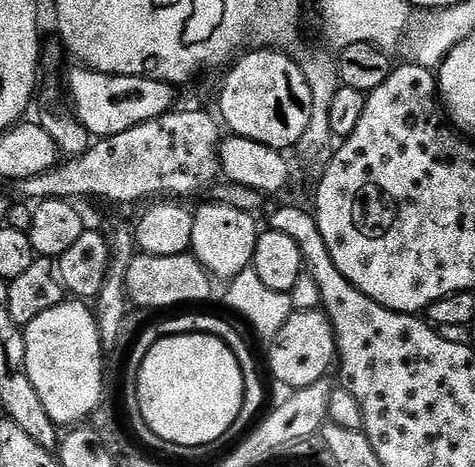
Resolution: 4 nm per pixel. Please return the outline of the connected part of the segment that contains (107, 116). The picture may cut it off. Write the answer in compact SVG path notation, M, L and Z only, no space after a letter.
M85 68L77 69L66 78L66 86L70 89L69 101L78 122L95 139L128 132L128 128L136 128L148 120L156 120L161 114L169 114L175 109L175 87L171 83L136 76L102 74L98 70Z

